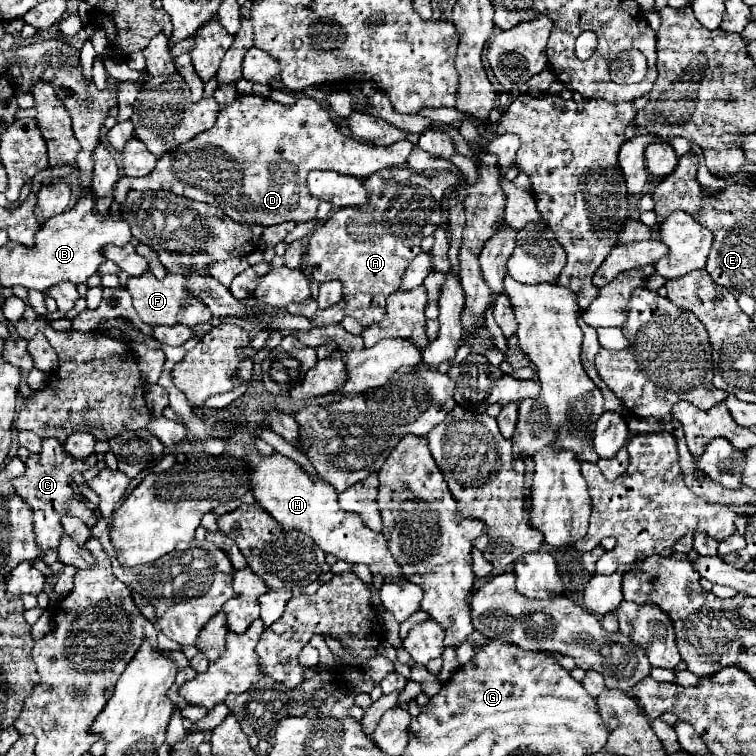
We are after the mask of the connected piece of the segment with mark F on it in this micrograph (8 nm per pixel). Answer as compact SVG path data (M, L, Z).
M145 271L139 277L129 277L125 289L133 297L133 307L143 323L149 325L175 325L177 313L181 311L181 305L185 299L191 297L191 293L185 289L185 277L179 273L167 273L165 279L155 279L151 271Z

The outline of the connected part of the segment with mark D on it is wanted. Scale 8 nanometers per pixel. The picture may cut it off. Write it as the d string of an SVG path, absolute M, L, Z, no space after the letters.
M239 95L231 105L227 105L215 125L209 131L199 133L191 141L179 145L175 151L165 153L159 161L153 173L147 177L121 177L115 185L115 201L123 203L127 193L131 189L135 191L173 191L175 195L183 195L193 201L211 203L233 221L247 221L253 225L277 225L283 221L293 223L307 223L315 219L319 199L309 195L307 189L307 173L309 171L336 171L351 177L369 177L371 173L385 169L385 167L407 167L407 157L413 151L413 143L409 141L397 141L389 147L377 147L371 143L355 141L353 137L347 137L333 121L327 111L327 107L319 105L313 99L305 99L305 95L299 95L295 99L295 105L281 105L269 97L257 97L257 95Z

